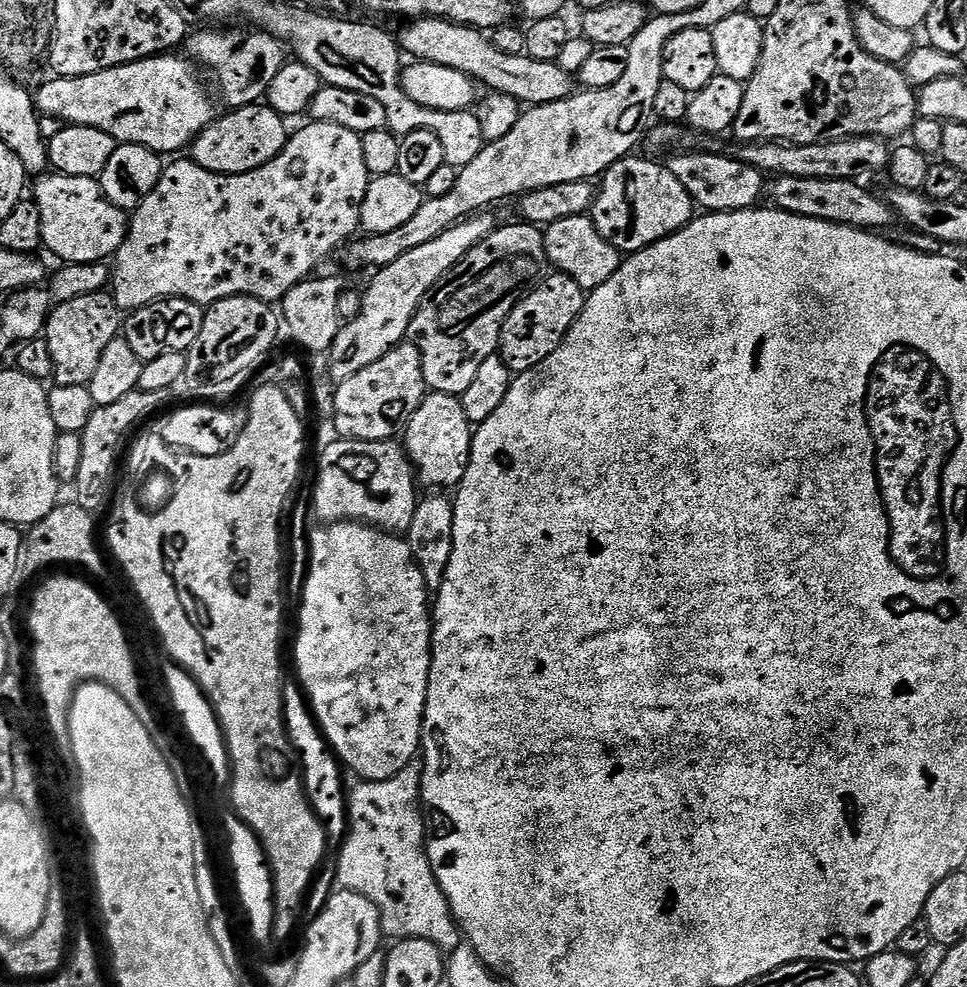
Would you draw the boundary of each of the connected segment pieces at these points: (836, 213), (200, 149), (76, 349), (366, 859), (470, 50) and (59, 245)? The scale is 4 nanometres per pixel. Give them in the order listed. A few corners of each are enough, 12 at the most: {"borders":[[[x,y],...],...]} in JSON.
{"borders":[[[790,178],[767,185],[783,212],[865,230],[898,217],[855,180]],[[267,103],[213,119],[192,141],[198,166],[224,176],[266,166],[290,128]],[[107,291],[52,309],[52,380],[88,386],[122,313]],[[423,763],[346,800],[343,891],[393,941],[462,943],[430,866]],[[416,18],[413,61],[462,70],[524,106],[573,95],[554,60],[502,54],[479,28]],[[90,176],[35,181],[43,247],[103,264],[129,213]]]}

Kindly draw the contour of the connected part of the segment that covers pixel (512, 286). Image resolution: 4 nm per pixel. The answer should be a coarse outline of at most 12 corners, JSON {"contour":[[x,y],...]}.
{"contour":[[497,227],[422,298],[406,340],[460,397],[549,275],[543,231]]}

